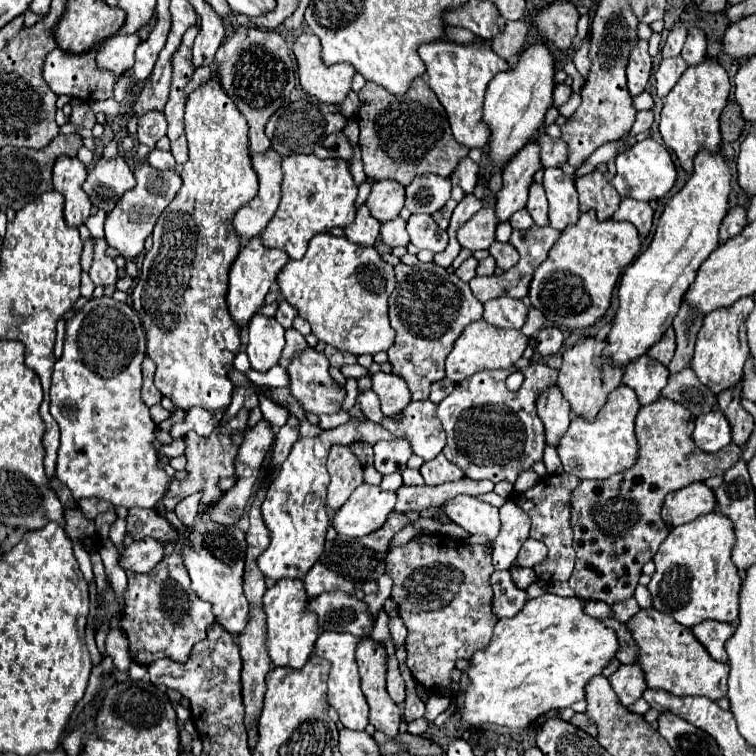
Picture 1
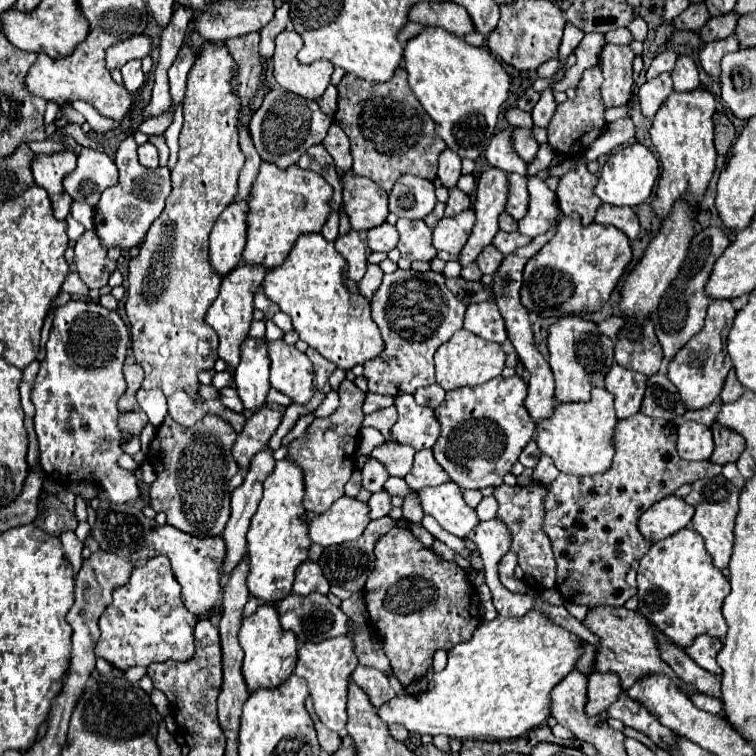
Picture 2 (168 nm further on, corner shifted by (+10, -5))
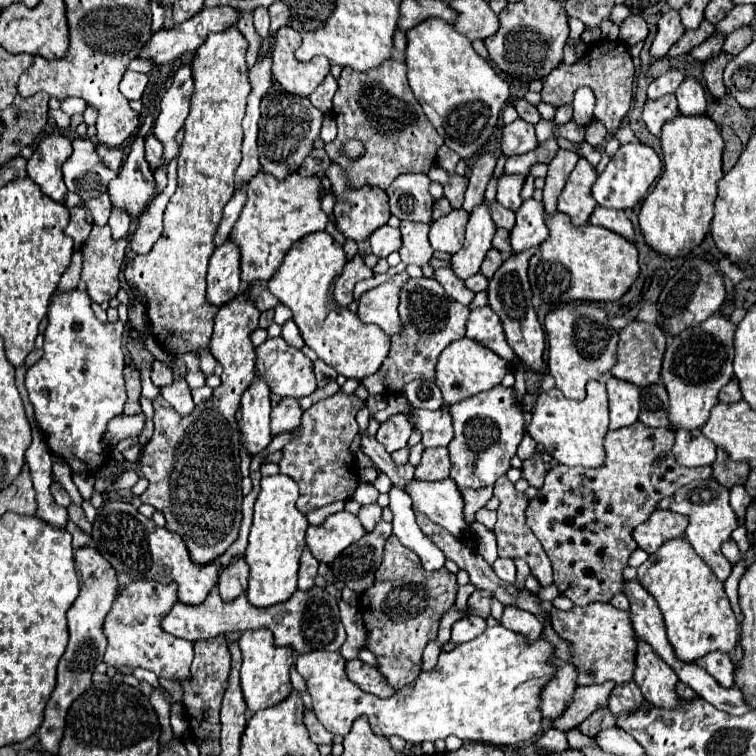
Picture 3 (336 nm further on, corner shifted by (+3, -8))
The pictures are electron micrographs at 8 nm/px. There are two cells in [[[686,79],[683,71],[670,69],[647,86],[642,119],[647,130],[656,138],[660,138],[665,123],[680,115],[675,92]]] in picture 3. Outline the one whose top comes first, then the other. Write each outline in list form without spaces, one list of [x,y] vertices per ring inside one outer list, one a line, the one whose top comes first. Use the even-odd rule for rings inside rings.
[[[674,68],[670,69],[647,86],[645,99],[656,101],[664,95],[675,94],[684,79],[686,79],[686,75],[683,71],[674,70]]]
[[[674,94],[664,95],[656,101],[646,99],[642,113],[642,119],[647,130],[656,138],[660,138],[665,123],[680,115]]]

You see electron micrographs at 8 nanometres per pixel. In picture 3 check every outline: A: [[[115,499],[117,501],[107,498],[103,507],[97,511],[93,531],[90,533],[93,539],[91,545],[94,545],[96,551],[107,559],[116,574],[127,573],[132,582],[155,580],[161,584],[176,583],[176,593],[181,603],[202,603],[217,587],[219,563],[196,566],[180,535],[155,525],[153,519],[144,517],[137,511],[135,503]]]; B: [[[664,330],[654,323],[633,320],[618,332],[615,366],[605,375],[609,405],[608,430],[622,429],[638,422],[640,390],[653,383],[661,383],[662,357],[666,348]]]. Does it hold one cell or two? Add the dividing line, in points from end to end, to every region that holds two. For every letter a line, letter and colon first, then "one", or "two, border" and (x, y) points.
A: one
B: two, border (608, 375), (632, 382), (640, 389)

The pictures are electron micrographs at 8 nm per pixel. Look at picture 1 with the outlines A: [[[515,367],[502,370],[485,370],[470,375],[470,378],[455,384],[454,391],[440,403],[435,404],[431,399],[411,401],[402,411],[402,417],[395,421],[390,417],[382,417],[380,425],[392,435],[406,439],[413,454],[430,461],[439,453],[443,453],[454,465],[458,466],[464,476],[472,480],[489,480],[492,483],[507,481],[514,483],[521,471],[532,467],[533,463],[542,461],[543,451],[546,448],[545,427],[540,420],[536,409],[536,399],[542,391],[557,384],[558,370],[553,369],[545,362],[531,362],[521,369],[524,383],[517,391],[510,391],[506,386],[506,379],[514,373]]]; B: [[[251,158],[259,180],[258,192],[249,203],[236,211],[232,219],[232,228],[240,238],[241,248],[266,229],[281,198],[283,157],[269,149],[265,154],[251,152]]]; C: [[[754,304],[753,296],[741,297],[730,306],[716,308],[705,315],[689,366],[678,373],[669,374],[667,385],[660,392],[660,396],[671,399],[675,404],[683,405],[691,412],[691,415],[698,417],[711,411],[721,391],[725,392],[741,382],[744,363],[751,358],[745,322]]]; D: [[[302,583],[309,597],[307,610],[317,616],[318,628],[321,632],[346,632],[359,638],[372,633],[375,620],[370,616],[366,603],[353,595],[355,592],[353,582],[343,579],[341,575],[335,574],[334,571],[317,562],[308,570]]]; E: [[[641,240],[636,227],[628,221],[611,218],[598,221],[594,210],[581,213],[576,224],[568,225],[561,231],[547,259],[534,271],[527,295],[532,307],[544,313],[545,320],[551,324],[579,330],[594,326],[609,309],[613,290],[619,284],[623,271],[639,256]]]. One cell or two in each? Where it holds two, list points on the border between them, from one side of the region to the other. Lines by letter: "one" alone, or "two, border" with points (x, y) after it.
A: two, border (437, 404), (437, 417), (443, 426), (446, 437), (441, 451)
B: one
C: two, border (688, 366), (692, 368), (698, 380), (716, 395)
D: two, border (352, 594), (342, 590), (330, 590), (309, 598)
E: one

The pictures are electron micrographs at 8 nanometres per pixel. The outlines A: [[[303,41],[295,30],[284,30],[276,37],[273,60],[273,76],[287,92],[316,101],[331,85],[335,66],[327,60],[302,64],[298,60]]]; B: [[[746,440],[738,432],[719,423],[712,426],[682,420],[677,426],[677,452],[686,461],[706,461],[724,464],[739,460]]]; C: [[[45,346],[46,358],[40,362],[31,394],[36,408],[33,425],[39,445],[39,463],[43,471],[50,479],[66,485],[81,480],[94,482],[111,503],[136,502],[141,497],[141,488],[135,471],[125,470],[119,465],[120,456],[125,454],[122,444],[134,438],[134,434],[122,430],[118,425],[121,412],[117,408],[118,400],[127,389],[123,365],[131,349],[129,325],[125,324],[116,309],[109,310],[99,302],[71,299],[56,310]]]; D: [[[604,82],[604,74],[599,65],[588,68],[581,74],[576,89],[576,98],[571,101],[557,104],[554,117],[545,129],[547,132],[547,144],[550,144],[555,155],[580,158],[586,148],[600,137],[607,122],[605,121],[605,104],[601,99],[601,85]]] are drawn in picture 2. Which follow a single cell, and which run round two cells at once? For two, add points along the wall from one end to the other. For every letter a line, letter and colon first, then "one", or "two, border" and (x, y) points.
A: one
B: two, border (710, 426), (714, 447), (709, 458)
C: one
D: one

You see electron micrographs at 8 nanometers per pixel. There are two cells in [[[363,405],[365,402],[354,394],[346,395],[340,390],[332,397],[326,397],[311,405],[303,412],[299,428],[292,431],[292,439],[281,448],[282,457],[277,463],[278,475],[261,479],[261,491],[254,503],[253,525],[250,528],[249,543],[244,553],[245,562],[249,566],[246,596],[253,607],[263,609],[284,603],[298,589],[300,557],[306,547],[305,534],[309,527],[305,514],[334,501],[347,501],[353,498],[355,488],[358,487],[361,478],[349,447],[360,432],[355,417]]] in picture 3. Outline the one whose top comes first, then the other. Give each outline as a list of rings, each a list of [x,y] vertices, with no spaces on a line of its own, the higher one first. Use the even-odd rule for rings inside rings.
[[[340,390],[332,397],[314,403],[303,412],[299,428],[291,433],[292,439],[281,448],[282,457],[277,463],[279,473],[288,475],[299,486],[296,506],[300,513],[353,498],[361,478],[349,447],[360,432],[355,417],[363,405],[365,402],[354,394],[346,395]]]
[[[288,475],[263,477],[254,503],[253,525],[248,536],[245,562],[249,566],[247,600],[258,609],[284,603],[298,589],[300,557],[306,547],[305,534],[309,522],[296,506],[299,486]]]

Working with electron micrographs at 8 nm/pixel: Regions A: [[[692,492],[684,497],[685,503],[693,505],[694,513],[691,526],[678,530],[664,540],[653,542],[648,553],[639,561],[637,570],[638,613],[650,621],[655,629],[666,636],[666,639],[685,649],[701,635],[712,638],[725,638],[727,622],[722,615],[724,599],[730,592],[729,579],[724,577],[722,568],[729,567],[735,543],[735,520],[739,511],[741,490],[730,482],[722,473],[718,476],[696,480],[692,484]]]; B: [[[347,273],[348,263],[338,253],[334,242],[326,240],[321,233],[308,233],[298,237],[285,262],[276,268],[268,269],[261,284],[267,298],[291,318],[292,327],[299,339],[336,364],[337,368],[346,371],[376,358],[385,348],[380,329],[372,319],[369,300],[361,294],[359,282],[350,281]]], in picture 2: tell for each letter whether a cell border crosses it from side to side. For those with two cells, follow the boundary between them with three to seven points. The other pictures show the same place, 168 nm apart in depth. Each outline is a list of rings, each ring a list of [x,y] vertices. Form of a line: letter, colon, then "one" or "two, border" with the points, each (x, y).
A: two, border (691, 525), (703, 540), (704, 547), (711, 556), (712, 562), (721, 569)
B: one

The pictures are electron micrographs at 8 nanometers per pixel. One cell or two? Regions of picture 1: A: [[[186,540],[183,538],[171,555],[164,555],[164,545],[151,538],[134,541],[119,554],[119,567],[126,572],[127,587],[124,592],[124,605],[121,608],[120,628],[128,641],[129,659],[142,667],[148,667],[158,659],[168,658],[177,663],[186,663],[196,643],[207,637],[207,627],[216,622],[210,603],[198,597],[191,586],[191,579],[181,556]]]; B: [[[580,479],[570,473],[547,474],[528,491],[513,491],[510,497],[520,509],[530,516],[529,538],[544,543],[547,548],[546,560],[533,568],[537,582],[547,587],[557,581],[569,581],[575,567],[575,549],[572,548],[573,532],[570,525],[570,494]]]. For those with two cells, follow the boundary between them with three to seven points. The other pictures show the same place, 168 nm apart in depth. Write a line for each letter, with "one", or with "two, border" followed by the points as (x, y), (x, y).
A: two, border (164, 555), (148, 572), (134, 573), (131, 570), (126, 572)
B: one

